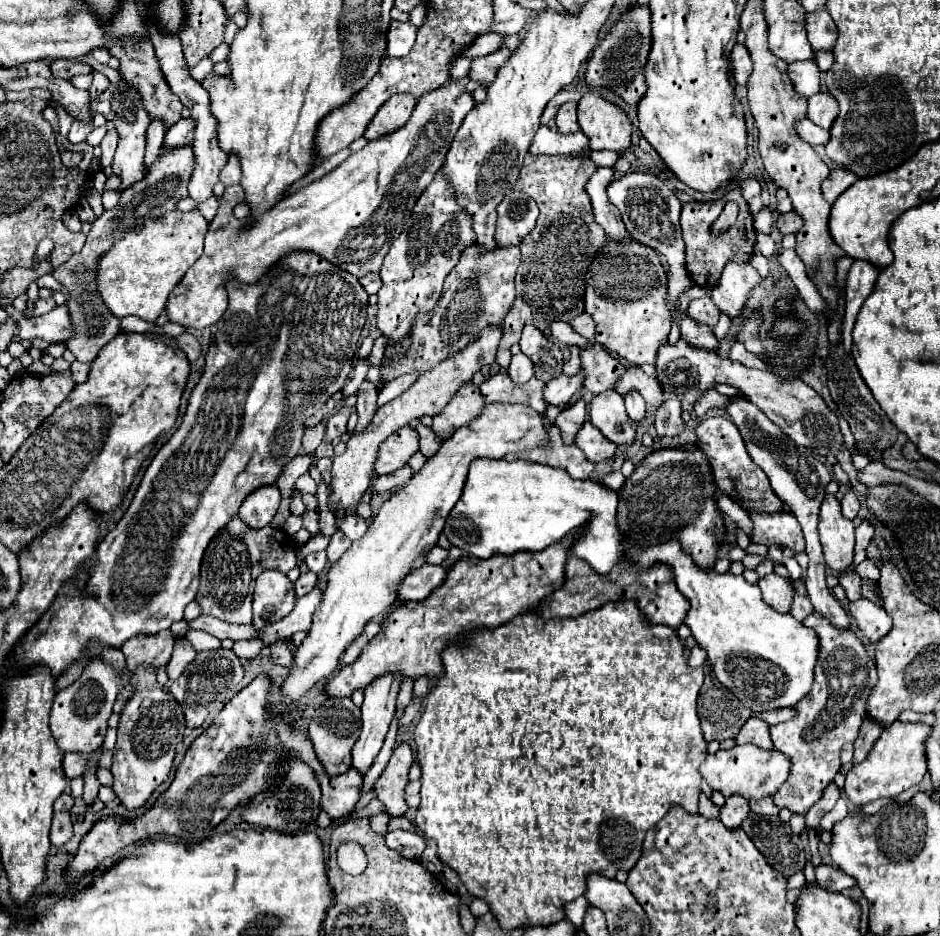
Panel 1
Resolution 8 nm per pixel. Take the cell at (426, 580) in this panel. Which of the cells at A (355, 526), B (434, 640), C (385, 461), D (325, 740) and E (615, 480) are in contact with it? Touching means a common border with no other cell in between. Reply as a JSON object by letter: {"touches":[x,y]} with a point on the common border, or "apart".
{"A":"apart","B":{"touches":[429,593]},"C":"apart","D":"apart","E":"apart"}

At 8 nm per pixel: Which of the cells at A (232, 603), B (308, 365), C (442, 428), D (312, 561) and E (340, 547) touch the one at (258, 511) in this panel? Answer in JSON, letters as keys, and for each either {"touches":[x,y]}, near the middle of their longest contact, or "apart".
{"A":{"touches":[249,525]},"B":{"touches":[251,493]},"C":"apart","D":"apart","E":"apart"}

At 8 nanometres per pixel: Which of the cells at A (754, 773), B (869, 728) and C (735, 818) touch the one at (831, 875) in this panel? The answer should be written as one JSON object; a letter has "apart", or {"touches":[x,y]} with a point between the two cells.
{"A":"apart","B":"apart","C":"apart"}

